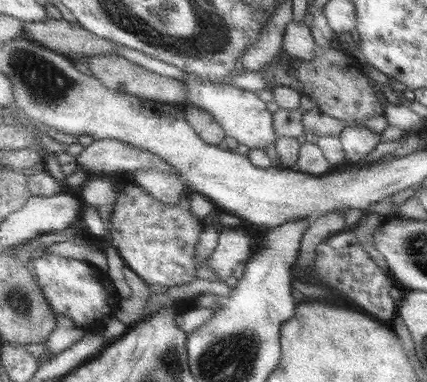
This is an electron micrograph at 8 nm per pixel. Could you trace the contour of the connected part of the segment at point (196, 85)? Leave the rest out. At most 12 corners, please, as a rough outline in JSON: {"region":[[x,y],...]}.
{"region":[[186,77],[186,108],[214,114],[251,150],[276,145],[276,115],[259,94]]}

